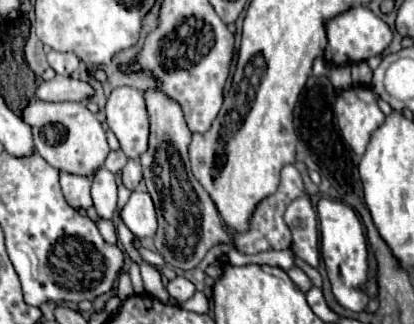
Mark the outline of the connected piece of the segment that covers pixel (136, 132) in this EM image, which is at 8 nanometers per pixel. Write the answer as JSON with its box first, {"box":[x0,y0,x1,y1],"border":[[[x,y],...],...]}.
{"box":[105,87,149,159],"border":[[[117,87],[111,91],[105,105],[107,125],[117,135],[123,153],[129,159],[139,159],[147,151],[149,121],[143,93],[133,87]]]}

